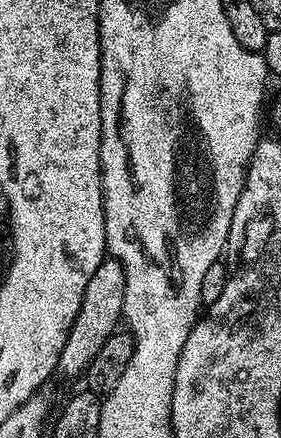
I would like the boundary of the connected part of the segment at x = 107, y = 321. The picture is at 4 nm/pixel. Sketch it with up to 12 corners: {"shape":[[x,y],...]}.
{"shape":[[122,263],[92,274],[58,359],[81,377],[123,319]]}

